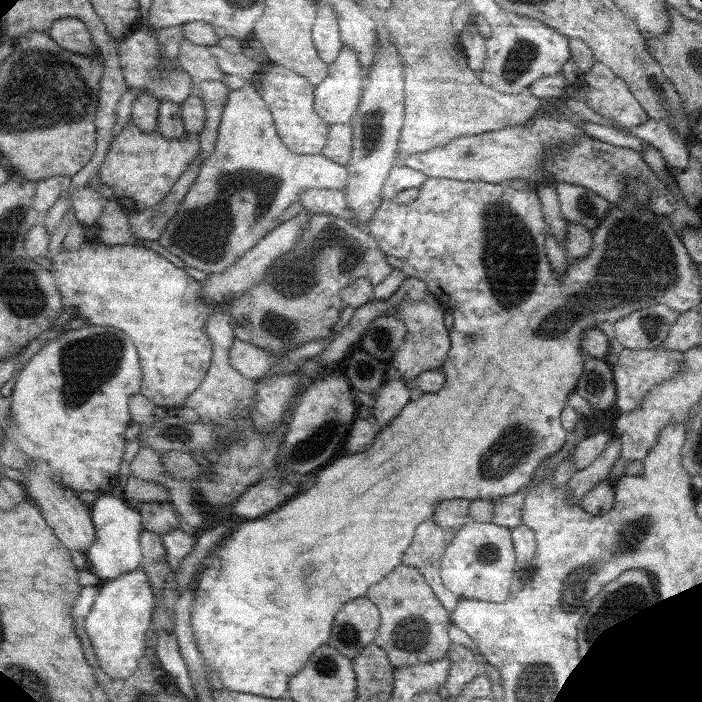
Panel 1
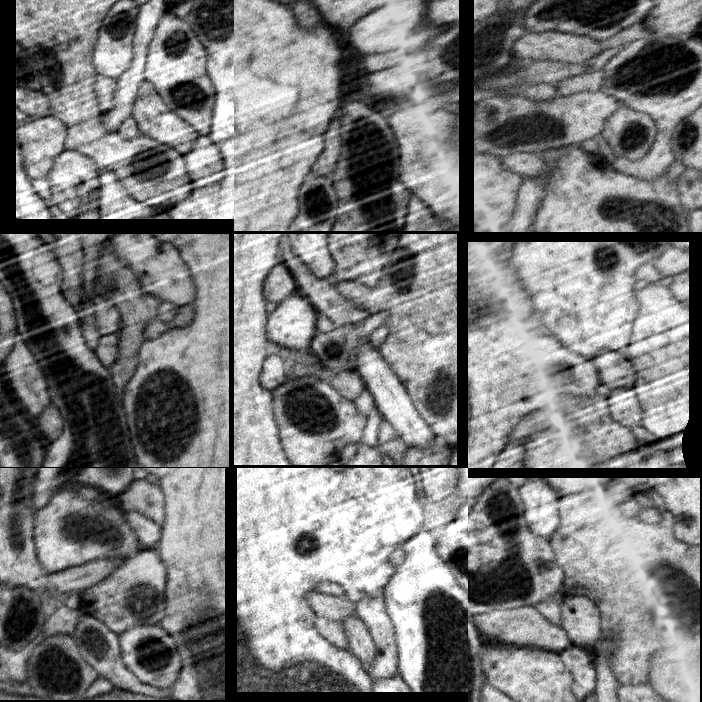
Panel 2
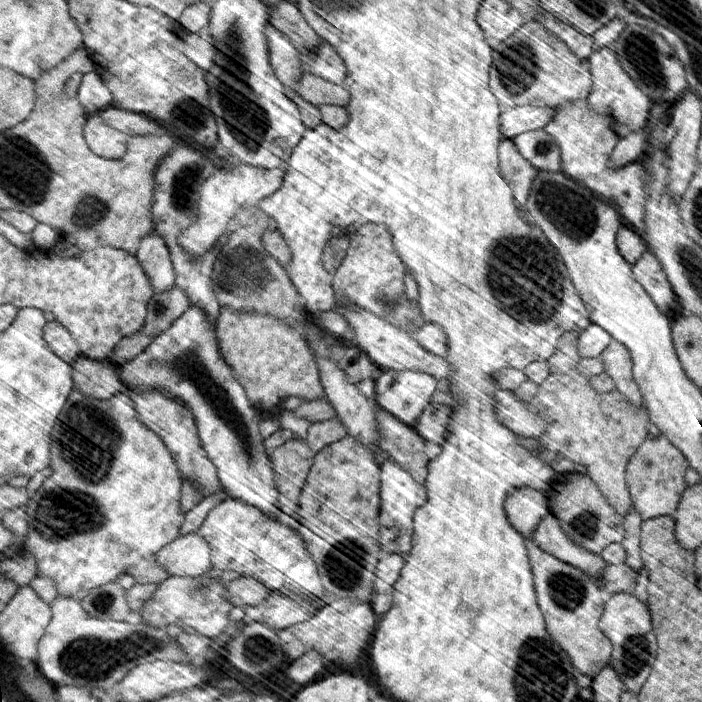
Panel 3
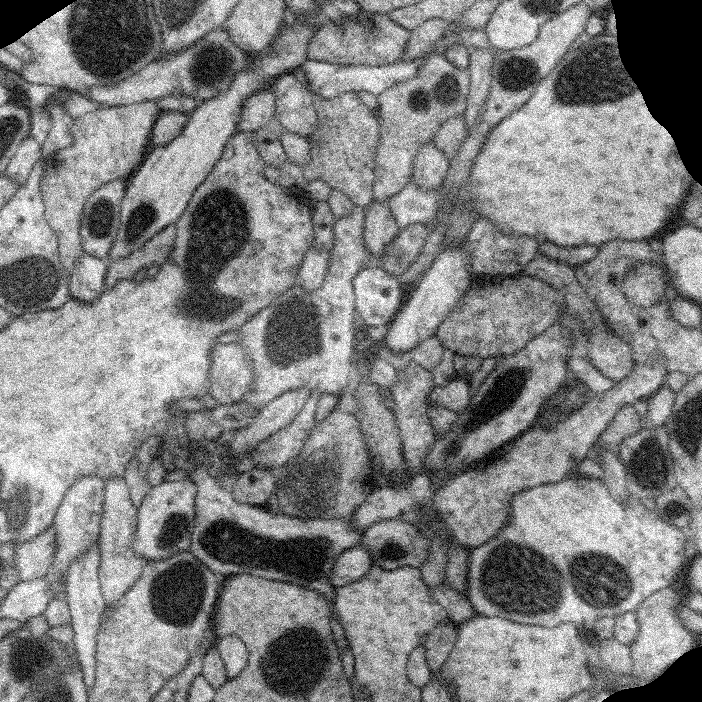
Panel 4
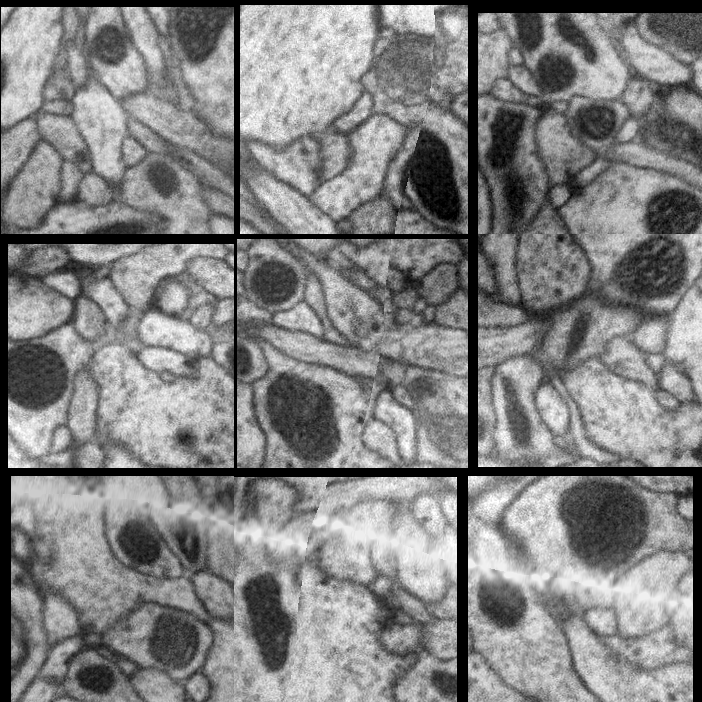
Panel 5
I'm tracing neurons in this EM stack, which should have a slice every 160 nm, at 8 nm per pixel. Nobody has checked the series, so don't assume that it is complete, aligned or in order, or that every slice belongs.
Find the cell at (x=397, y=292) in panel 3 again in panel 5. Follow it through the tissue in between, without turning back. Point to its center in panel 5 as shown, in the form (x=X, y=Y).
(x=277, y=503)

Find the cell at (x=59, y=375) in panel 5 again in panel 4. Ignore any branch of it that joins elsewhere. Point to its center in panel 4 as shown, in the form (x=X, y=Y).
(x=205, y=72)

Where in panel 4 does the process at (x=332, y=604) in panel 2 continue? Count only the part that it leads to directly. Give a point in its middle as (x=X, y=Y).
(x=120, y=567)

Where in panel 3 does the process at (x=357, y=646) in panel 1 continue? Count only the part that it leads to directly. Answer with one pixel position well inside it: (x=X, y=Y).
(x=524, y=507)

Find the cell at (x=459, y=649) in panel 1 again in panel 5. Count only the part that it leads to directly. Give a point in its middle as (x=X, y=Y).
(x=317, y=421)

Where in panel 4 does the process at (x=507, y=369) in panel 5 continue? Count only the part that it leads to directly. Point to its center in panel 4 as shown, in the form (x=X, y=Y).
(x=229, y=538)

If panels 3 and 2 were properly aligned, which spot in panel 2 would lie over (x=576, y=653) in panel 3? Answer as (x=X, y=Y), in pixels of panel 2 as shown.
(x=183, y=28)

